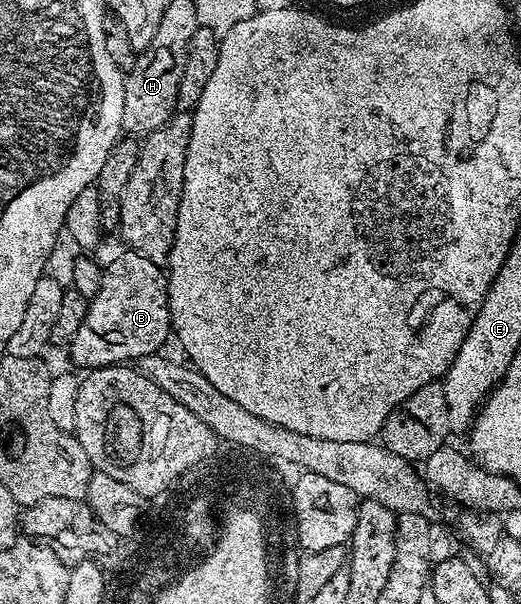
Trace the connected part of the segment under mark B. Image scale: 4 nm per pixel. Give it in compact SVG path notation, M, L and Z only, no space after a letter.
M124 249L117 259L103 264L102 286L98 293L88 301L88 312L78 325L78 333L74 333L71 343L66 348L66 354L72 358L76 367L95 369L97 367L110 367L124 365L129 361L141 359L143 355L155 355L161 350L172 331L172 318L168 308L168 277L164 267L154 265L154 261L146 261L138 253Z

